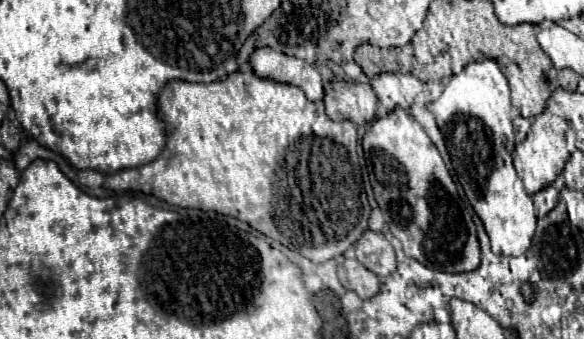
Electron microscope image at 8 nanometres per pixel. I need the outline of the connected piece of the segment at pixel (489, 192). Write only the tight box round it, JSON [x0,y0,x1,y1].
[428,60,536,256]

